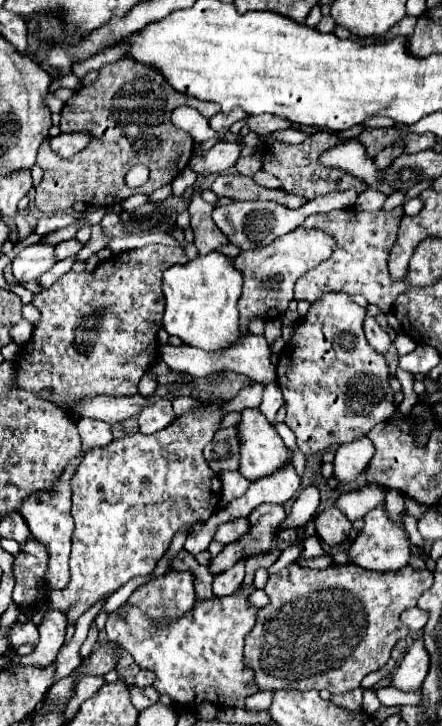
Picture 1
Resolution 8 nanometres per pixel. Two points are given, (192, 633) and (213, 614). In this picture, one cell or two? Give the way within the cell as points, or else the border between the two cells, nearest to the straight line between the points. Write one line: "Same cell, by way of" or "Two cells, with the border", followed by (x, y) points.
Same cell, by way of (201, 634)

